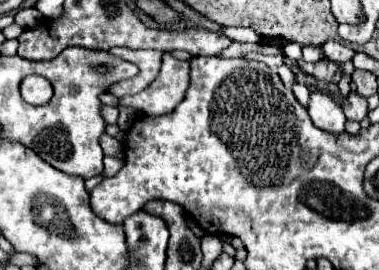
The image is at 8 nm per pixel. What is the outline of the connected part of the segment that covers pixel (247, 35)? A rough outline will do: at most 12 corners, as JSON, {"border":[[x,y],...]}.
{"border":[[228,28],[222,34],[234,42],[258,44],[262,38],[252,28]]}

